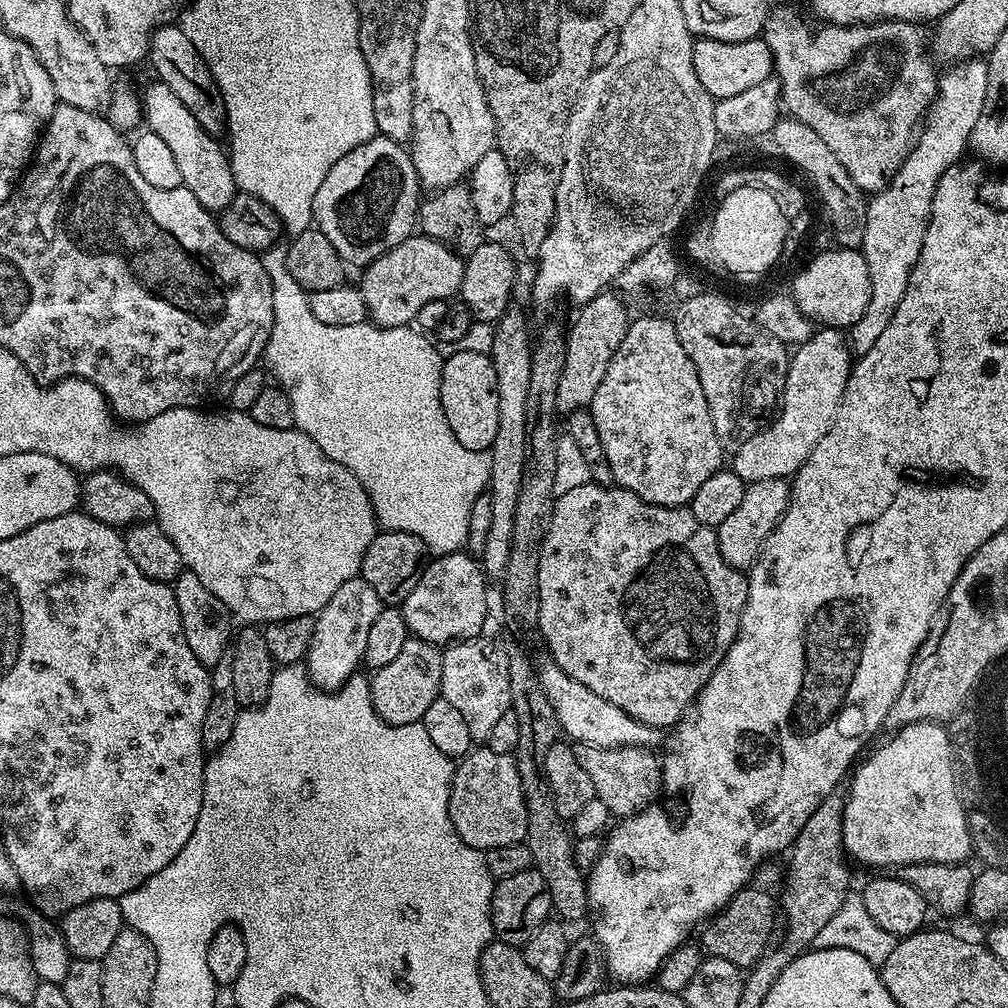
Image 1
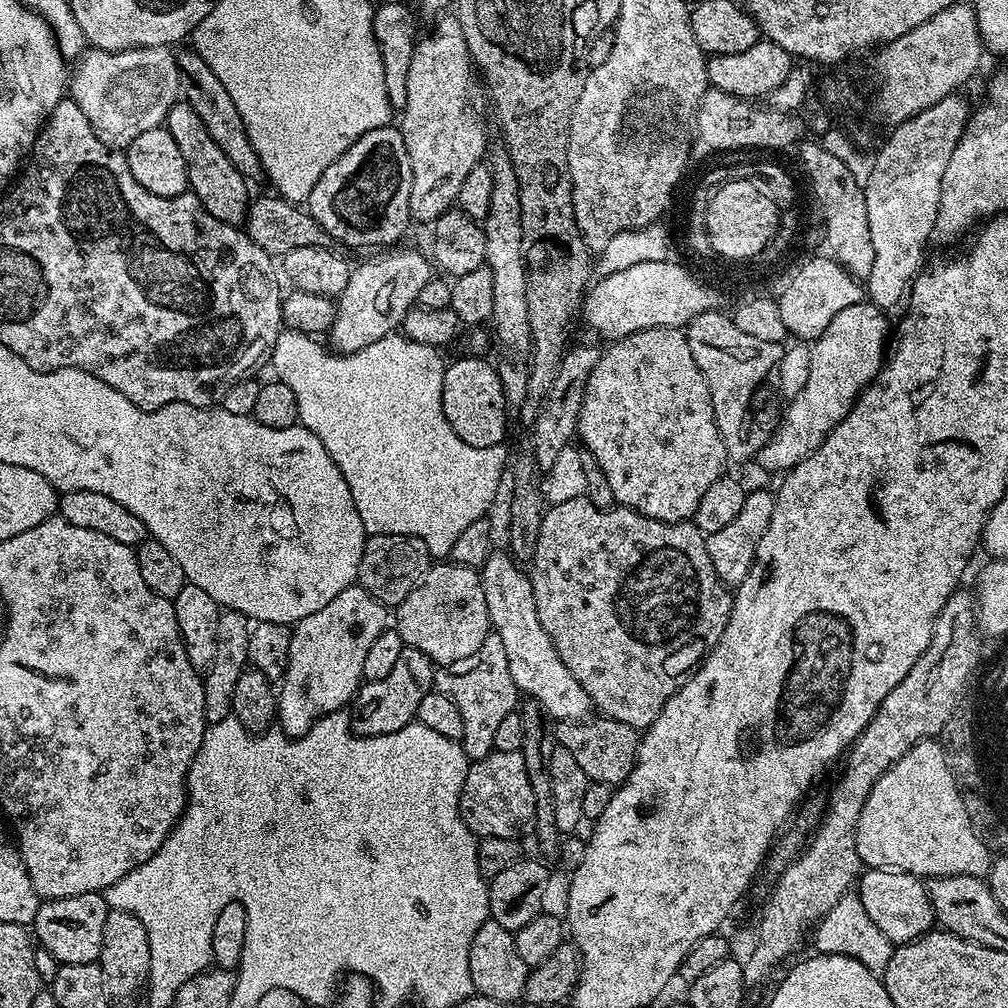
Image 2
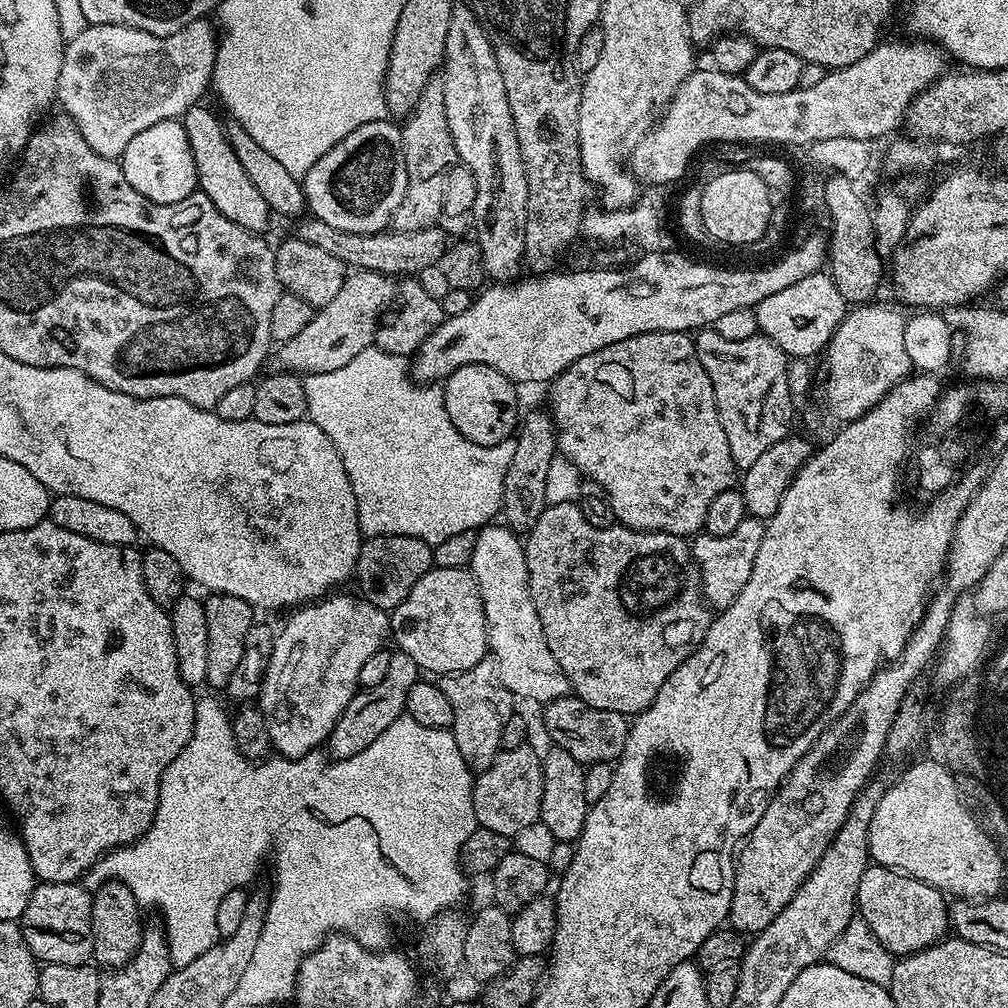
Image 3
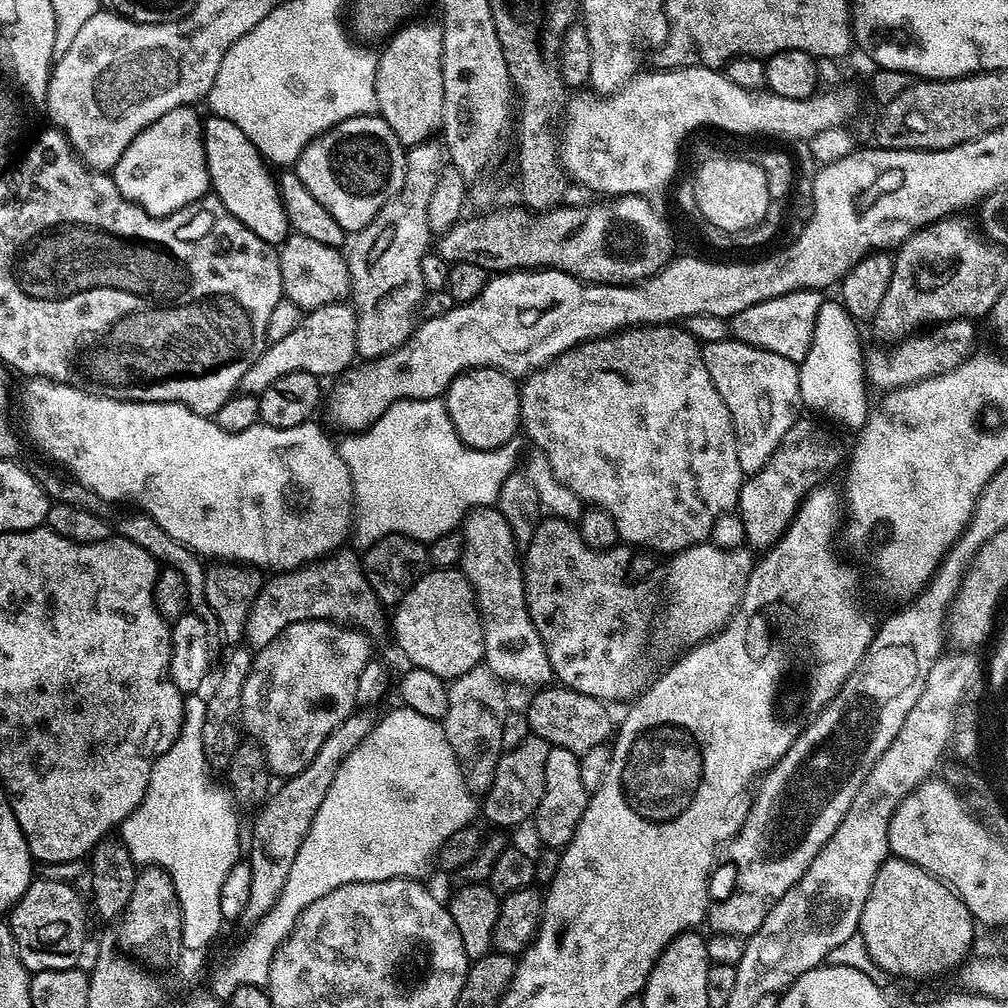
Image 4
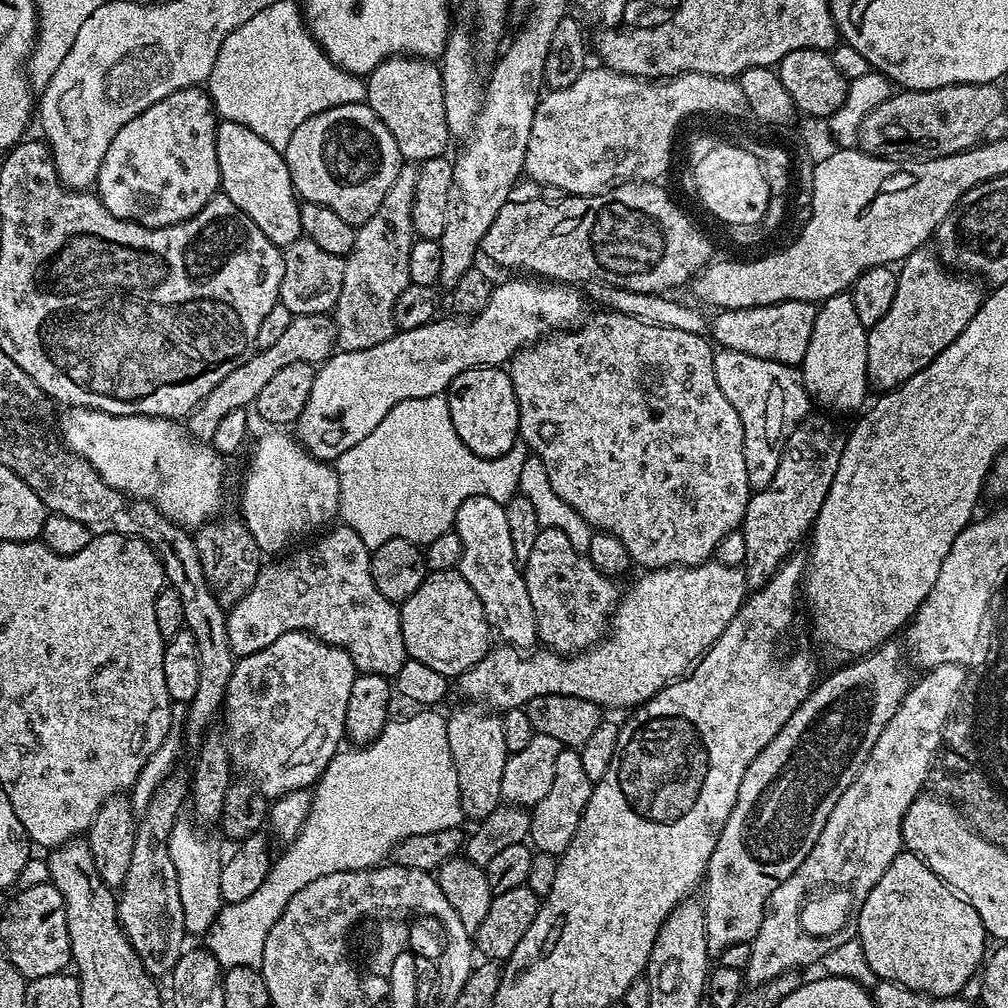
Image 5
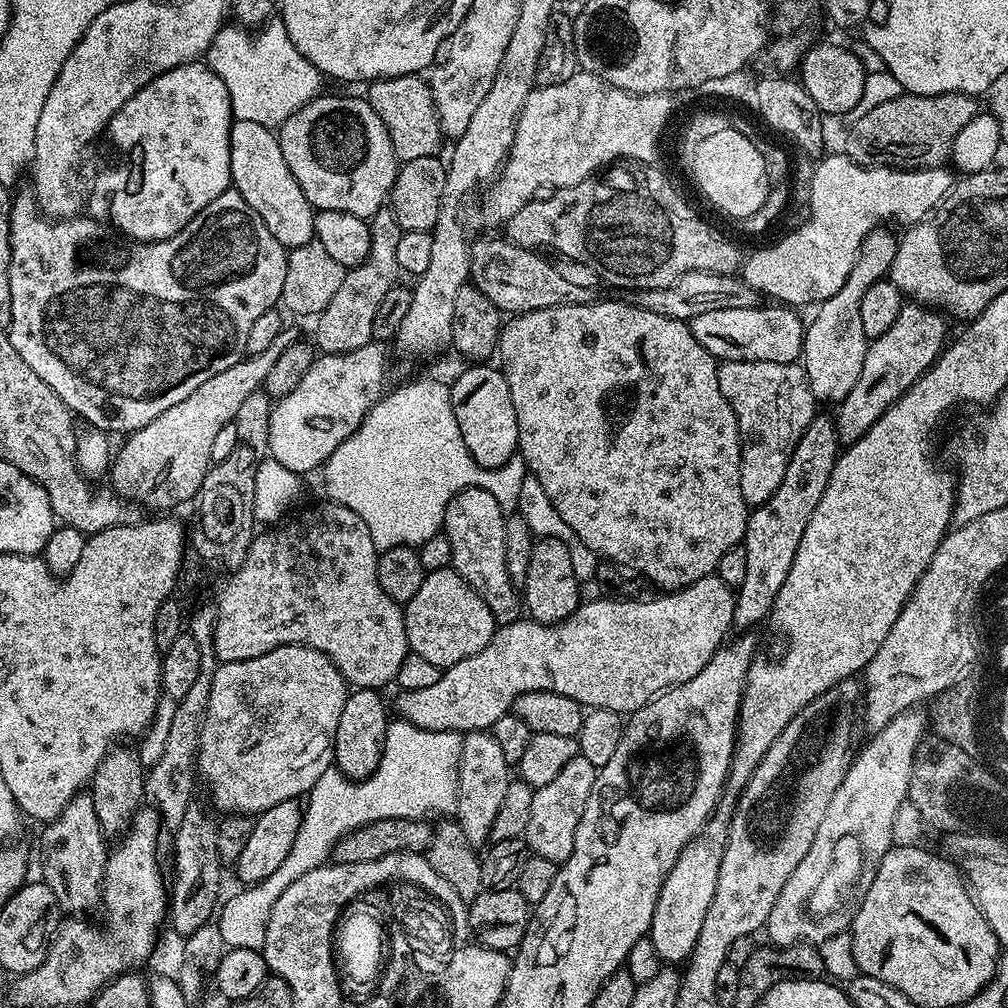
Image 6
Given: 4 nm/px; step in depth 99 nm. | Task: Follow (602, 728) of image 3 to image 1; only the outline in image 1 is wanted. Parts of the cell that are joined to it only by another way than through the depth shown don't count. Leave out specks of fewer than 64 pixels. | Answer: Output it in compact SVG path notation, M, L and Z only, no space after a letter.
M576 744L575 749L582 770L586 770L590 782L594 782L596 799L606 802L613 817L623 818L644 811L662 792L662 764L658 756L656 760L655 751L634 746L603 748L589 744Z

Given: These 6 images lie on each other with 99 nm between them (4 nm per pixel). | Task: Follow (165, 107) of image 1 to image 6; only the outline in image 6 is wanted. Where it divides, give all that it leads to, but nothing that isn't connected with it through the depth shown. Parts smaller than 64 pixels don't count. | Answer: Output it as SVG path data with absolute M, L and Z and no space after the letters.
M233 119L230 130L230 174L232 188L250 202L250 206L266 222L266 230L278 238L278 242L291 250L310 242L314 238L316 212L302 194L298 178L290 174L286 157L282 155L279 135L273 129L262 126L262 122L246 122Z

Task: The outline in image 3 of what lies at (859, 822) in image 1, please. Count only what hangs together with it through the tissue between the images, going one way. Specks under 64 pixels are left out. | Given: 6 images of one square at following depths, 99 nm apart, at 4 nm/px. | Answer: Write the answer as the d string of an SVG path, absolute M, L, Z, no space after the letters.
M939 759L920 760L917 764L912 764L893 784L889 783L885 787L882 798L874 810L874 818L870 818L870 830L868 831L868 854L873 864L880 864L883 868L892 868L895 872L911 874L915 880L926 882L934 886L938 891L947 894L952 898L963 898L966 900L990 900L1001 895L1000 887L1004 884L1004 860L1001 850L994 850L992 844L988 843L981 832L976 829L974 823L969 820L967 811L962 806L961 801L956 798L956 785L954 778L948 769Z

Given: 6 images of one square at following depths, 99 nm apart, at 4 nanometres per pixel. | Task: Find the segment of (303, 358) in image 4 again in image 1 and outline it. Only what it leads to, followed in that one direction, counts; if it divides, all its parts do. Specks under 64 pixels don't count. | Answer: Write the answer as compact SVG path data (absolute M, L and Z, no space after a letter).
M413 234L405 238L396 248L378 257L374 263L363 269L364 277L358 281L362 298L368 307L368 320L377 328L403 328L411 325L416 319L418 310L426 306L426 302L448 300L460 291L464 260L461 253L447 248L442 242L423 234Z

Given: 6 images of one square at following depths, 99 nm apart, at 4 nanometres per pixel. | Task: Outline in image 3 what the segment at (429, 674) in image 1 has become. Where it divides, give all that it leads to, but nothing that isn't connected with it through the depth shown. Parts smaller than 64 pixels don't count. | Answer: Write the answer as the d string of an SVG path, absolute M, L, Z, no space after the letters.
M399 650L392 652L390 666L386 669L386 678L378 682L378 686L370 686L357 691L355 698L342 710L334 730L326 741L326 752L332 760L345 760L354 758L354 754L362 754L374 738L391 733L399 716L405 715L406 694L410 694L410 686L414 686L422 669L410 658L410 654Z

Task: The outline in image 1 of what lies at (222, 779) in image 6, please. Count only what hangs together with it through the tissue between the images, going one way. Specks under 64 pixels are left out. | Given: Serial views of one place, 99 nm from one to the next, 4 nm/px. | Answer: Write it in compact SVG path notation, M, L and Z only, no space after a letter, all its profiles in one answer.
M358 575L350 582L342 582L334 598L330 598L330 602L326 602L326 606L316 613L314 634L310 638L306 657L306 671L317 688L341 688L351 676L357 675L366 654L370 626L374 618L378 618L381 607L378 594L374 594L370 582Z

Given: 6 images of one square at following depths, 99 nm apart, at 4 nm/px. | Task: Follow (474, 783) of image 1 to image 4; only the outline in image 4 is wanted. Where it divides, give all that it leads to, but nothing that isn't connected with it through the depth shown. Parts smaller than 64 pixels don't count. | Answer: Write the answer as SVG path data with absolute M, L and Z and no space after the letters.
M529 734L522 746L509 748L501 755L494 770L494 782L490 782L490 790L482 796L482 816L497 824L497 829L507 830L535 817L546 786L546 754L549 747L542 738Z

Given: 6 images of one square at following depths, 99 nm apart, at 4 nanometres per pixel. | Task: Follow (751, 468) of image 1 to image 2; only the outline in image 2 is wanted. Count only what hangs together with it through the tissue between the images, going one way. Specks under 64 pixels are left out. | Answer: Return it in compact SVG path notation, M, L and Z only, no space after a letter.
M871 302L846 306L846 310L838 310L838 314L834 314L834 322L830 322L830 326L826 326L824 333L811 345L808 377L805 378L800 393L789 404L787 401L782 419L776 431L772 433L771 440L766 446L762 446L762 450L758 450L758 454L754 457L754 464L762 471L783 474L798 466L819 444L823 444L825 438L842 422L842 418L846 418L860 393L875 380L884 366L886 345L890 340L890 328L888 332L888 320L884 316L887 316L885 309Z

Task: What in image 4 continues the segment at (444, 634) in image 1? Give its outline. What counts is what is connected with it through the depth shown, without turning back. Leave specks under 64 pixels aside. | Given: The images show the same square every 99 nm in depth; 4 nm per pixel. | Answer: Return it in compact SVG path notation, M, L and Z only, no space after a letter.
M437 568L424 573L412 589L395 605L390 616L390 628L396 635L400 652L411 667L430 670L446 682L466 674L466 670L481 667L484 658L484 631L476 591L463 571Z

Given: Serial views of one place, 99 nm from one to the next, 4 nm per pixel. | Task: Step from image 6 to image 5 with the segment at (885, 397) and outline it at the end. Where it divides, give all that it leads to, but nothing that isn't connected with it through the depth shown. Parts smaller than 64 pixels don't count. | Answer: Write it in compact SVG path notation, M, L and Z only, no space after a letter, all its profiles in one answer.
M922 247L917 252L911 252L903 260L898 268L896 281L898 290L894 290L894 303L890 306L890 310L886 310L884 317L875 326L867 329L867 383L873 389L874 387L880 388L881 393L892 391L898 385L914 378L914 374L918 374L918 370L930 366L930 362L934 362L934 358L938 354L942 354L942 350L946 350L946 346L950 346L950 342L954 342L954 338L958 338L958 334L962 334L962 330L966 330L966 326L970 326L970 318L974 318L974 314L978 314L980 304L986 295L985 289L980 289L982 284L979 279L969 278L967 275L941 264L939 255L927 247Z

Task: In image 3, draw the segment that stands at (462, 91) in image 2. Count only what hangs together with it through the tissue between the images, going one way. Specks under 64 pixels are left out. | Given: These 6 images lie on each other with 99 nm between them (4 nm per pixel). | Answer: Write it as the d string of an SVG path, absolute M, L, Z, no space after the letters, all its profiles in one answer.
M430 82L426 90L422 90L422 98L418 98L414 110L400 128L400 145L408 181L406 194L402 194L402 202L398 202L398 210L392 215L391 227L398 232L437 227L439 220L436 219L444 216L448 172L457 163L450 128L446 126L443 83Z

